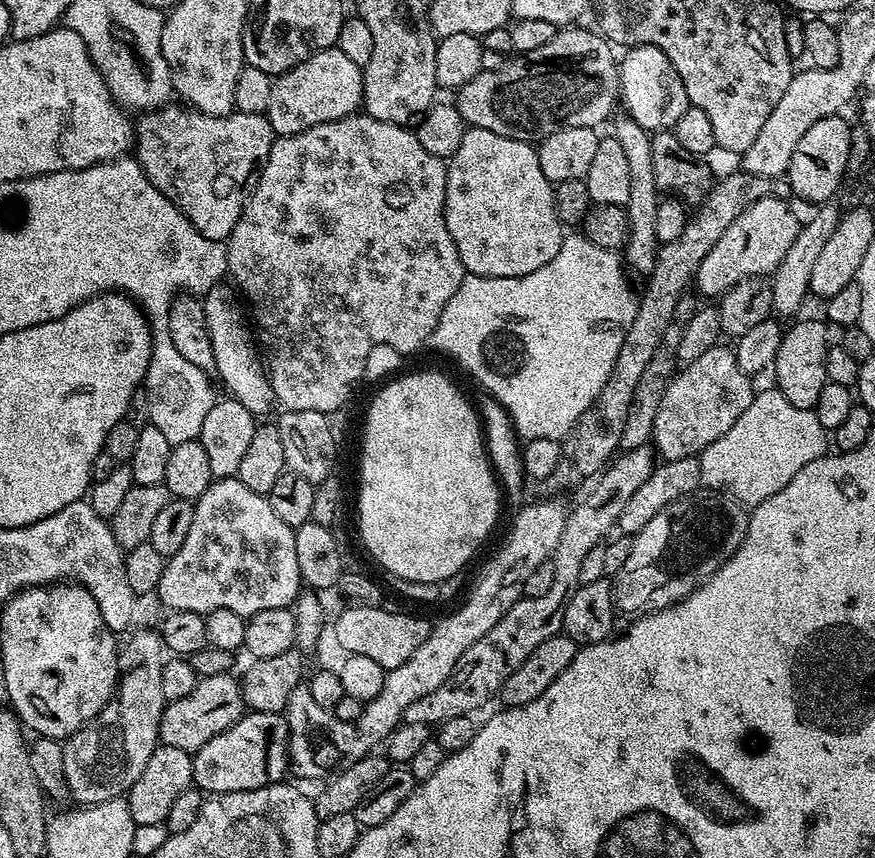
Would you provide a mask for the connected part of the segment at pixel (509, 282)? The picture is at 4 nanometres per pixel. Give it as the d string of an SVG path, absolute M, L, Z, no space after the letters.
M582 234L565 235L558 254L554 254L554 258L550 258L550 262L546 262L546 266L538 266L538 270L534 270L534 274L515 276L514 278L465 275L462 286L458 286L458 290L454 290L454 298L450 298L450 302L446 302L446 306L442 310L442 318L438 318L438 326L434 326L430 341L431 347L434 346L438 351L445 352L450 359L457 360L485 388L484 392L508 412L511 424L525 441L534 438L554 438L563 441L574 426L574 422L578 422L578 418L582 418L582 414L588 409L590 402L594 402L594 398L598 398L598 390L602 390L602 386L606 386L606 378L610 378L610 370L614 370L614 358L618 358L622 338L626 334L630 322L634 322L638 296L635 291L632 293L627 275L629 276L629 273L626 271L626 265L619 251L594 246L594 242L590 242Z

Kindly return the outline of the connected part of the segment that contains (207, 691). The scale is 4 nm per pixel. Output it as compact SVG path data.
M232 672L201 676L197 679L194 690L186 694L186 698L167 701L164 713L161 714L159 743L194 754L202 750L202 746L206 746L210 738L222 734L222 730L230 730L234 722L238 722L246 715L240 680L234 677Z

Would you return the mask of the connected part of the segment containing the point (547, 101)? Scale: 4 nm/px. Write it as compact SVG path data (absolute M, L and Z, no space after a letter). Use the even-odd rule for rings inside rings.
M564 26L557 31L554 38L550 38L550 42L546 42L546 46L542 46L539 50L530 50L523 54L513 55L511 58L505 59L502 70L490 70L489 72L479 72L474 78L470 78L470 82L466 82L466 86L455 89L454 103L462 114L465 125L481 128L482 130L490 130L493 134L502 134L506 138L514 138L515 140L527 140L529 142L539 142L544 137L554 134L563 128L590 128L599 129L599 124L607 118L612 112L612 107L617 107L618 97L620 94L620 70L618 67L618 56L614 51L613 45L605 40L599 31L591 32L588 28L580 28L581 26Z

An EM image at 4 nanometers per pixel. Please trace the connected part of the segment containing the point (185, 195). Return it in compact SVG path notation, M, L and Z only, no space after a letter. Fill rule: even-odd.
M169 102L162 108L143 113L139 120L134 128L134 153L140 159L137 161L139 167L144 169L146 178L155 188L162 190L174 206L178 206L198 234L211 240L227 241L252 191L256 189L260 172L272 149L274 133L267 115L233 110L228 116L211 116L183 103Z

